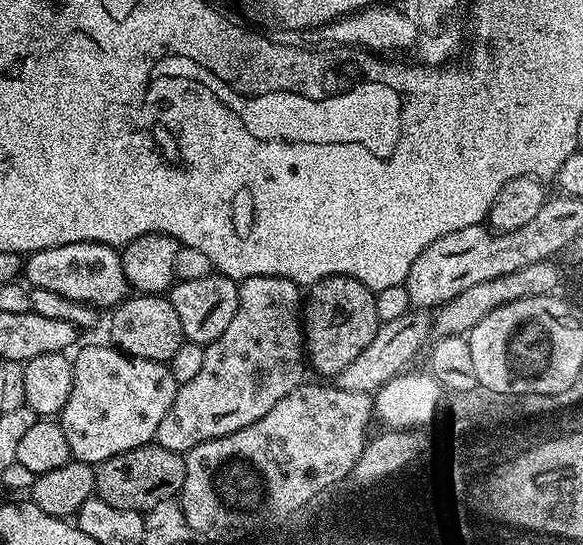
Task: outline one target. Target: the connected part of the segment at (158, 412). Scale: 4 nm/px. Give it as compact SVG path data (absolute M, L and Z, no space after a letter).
M110 344L87 345L79 354L74 354L71 362L73 387L65 407L57 415L60 427L65 431L65 440L69 443L72 458L86 461L88 465L98 465L100 461L125 451L133 451L142 445L154 442L157 426L165 419L165 411L173 407L176 384L170 368L162 361L150 361L140 357L131 357Z

